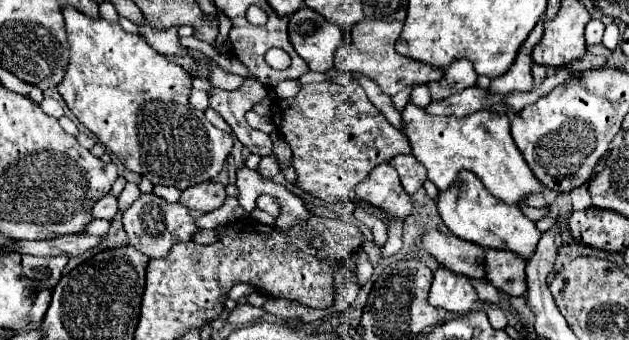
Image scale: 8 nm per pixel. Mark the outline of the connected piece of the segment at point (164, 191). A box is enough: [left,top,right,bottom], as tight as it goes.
[154,185,182,203]

